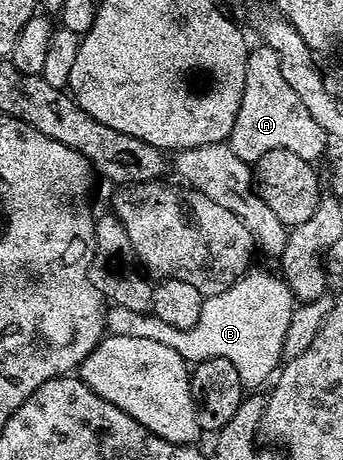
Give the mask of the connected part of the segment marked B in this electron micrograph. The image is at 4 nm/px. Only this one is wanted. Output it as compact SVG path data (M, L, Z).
M253 266L231 287L223 290L223 294L205 297L203 314L199 314L199 322L195 322L191 330L175 330L175 326L159 322L159 318L152 314L127 310L127 306L114 303L106 307L105 330L108 335L126 336L128 339L151 338L161 346L171 346L171 350L186 362L227 358L227 362L239 370L241 383L246 389L253 390L256 384L263 383L265 379L268 381L282 363L283 340L294 307L293 292L278 273Z

